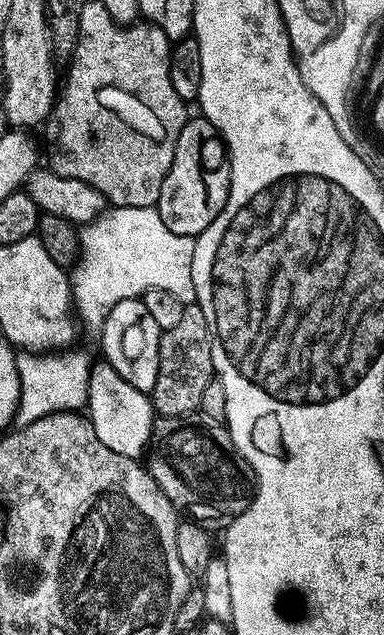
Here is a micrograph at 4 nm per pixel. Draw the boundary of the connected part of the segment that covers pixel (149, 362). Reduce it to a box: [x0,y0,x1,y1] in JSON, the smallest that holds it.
[102,297,161,392]

